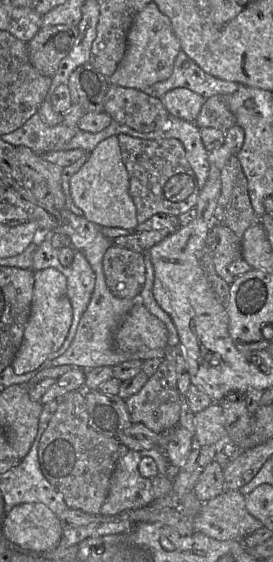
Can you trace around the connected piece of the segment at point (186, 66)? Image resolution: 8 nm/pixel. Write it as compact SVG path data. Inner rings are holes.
M180 50L174 61L172 74L166 80L148 86L142 91L160 99L168 91L183 87L207 99L213 95L232 94L241 86L244 85L209 75Z

